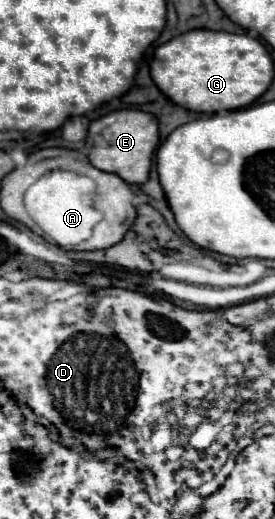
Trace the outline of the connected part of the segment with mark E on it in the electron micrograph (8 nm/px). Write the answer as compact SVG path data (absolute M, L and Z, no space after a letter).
M118 110L118 112L112 112L112 114L100 118L100 120L94 120L90 124L88 138L86 138L86 148L90 150L90 154L88 154L90 162L98 170L114 172L128 184L144 184L148 180L148 172L150 172L150 166L152 166L152 154L154 154L158 142L160 142L158 118L154 114L142 112L142 110Z

